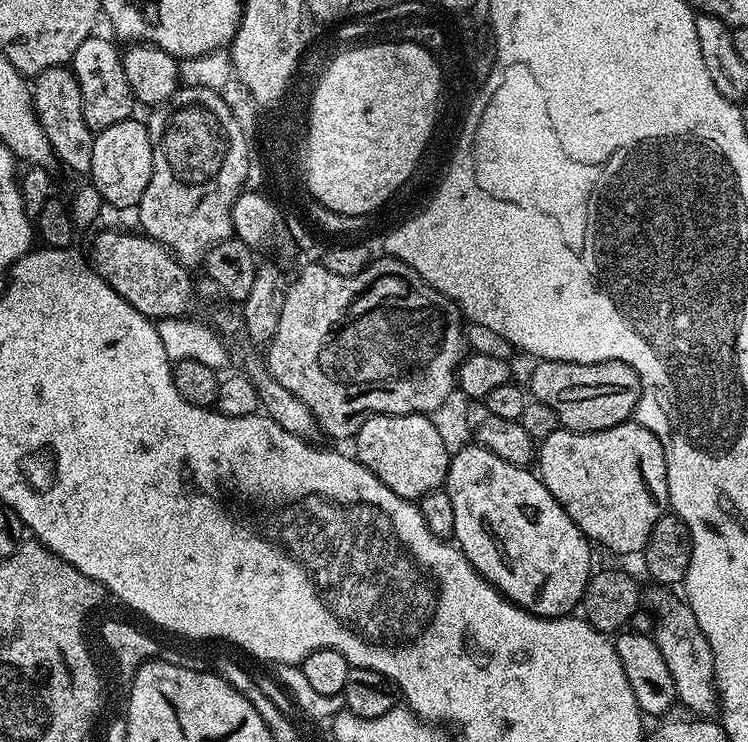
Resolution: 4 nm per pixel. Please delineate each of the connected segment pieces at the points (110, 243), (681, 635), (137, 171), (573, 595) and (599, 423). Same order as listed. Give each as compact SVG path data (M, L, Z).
M108 230L100 233L95 238L88 256L96 273L123 300L130 302L132 308L138 310L143 316L151 320L181 319L191 313L189 311L194 306L194 294L190 284L189 269L181 264L163 244L158 243L156 240L152 240L138 232L137 234L130 234L128 232Z
M652 586L649 589L646 592L646 604L654 617L654 639L658 650L662 650L662 658L666 662L666 670L670 670L670 678L674 678L677 701L681 705L684 703L692 711L689 713L697 717L711 717L718 708L714 683L716 675L712 651L710 644L706 642L706 636L702 634L702 626L698 626L698 618L694 618L690 605L672 593L675 591L664 586Z
M129 118L122 122L114 122L114 126L106 126L106 130L95 133L93 153L90 163L90 183L98 190L105 205L113 204L116 208L135 209L140 203L142 194L146 194L146 186L152 177L152 147L147 123L143 119Z
M475 442L469 443L469 448L464 448L460 453L453 455L448 461L448 478L446 481L446 491L450 498L450 506L454 506L454 530L452 531L455 543L458 545L465 558L474 566L474 570L478 570L480 576L486 577L490 583L495 586L500 595L505 600L511 600L520 608L524 608L527 612L533 612L536 616L567 616L573 611L572 608L581 603L584 599L584 591L588 585L588 577L594 571L592 565L592 548L584 532L570 518L570 514L566 514L566 510L554 498L554 494L550 494L550 490L546 490L546 486L540 480L539 475L535 471L528 468L519 468L510 462L506 462L502 458L498 458L498 454L490 454L490 450L486 450Z
M542 360L533 365L526 383L531 399L546 402L569 432L601 432L629 423L640 405L638 374L621 360L607 360L601 364Z

